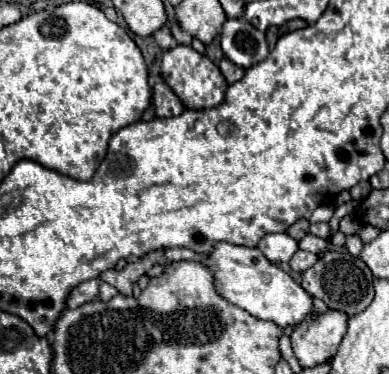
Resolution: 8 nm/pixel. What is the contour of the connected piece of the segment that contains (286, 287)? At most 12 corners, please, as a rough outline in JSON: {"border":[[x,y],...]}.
{"border":[[218,242],[194,260],[216,292],[260,320],[286,328],[312,312],[310,294],[258,248]]}

